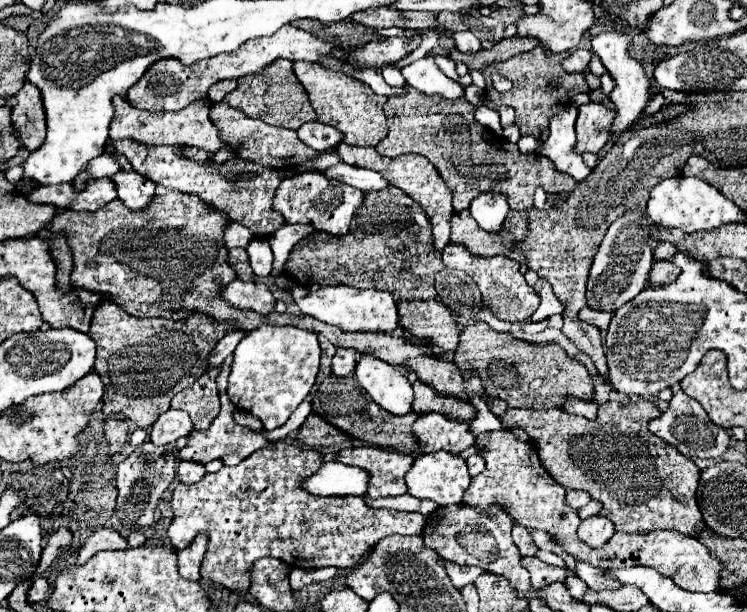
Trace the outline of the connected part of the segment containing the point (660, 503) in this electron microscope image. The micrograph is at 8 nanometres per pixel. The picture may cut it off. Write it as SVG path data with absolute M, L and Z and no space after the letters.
M639 400L631 406L621 406L619 402L599 404L599 412L595 420L587 420L583 416L567 414L561 408L551 410L517 410L507 408L499 420L503 428L523 428L531 440L537 444L537 454L551 474L551 478L561 484L565 490L585 490L589 496L603 504L601 512L607 516L617 532L653 532L653 530L677 530L681 534L693 536L699 528L705 528L701 520L701 512L695 500L695 490L699 484L699 468L691 458L683 456L675 446L657 438L647 430L649 420L659 416L659 408L651 402Z

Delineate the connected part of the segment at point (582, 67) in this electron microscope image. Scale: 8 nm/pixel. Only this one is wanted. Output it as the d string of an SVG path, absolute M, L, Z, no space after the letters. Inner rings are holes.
M573 50L573 52L563 60L563 70L565 70L565 72L585 72L591 54L593 54L591 50Z

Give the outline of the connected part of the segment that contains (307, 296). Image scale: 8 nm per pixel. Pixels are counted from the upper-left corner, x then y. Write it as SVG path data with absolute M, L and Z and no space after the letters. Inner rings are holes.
M291 284L291 296L303 314L309 314L327 324L341 326L347 332L393 332L399 326L397 304L389 292L357 290L347 286L323 286L315 292L303 292L303 286Z

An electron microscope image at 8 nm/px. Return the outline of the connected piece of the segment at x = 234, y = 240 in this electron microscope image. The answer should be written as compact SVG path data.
M231 222L231 224L229 224L229 228L225 230L225 234L227 234L227 236L225 236L225 242L227 242L227 246L229 246L229 248L233 248L233 246L247 248L247 246L249 246L249 242L255 238L251 230L243 228L243 226L241 226L241 224L237 224L237 222Z

